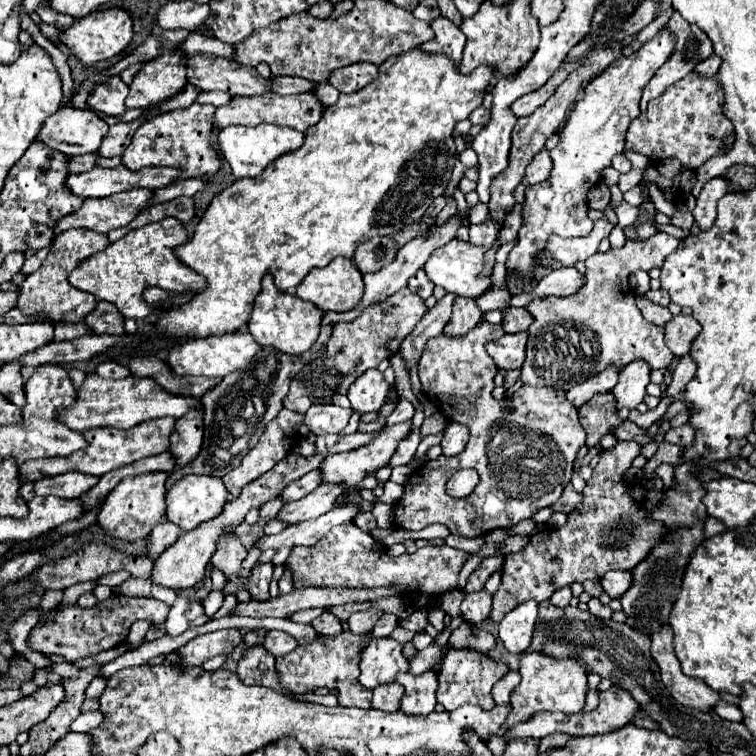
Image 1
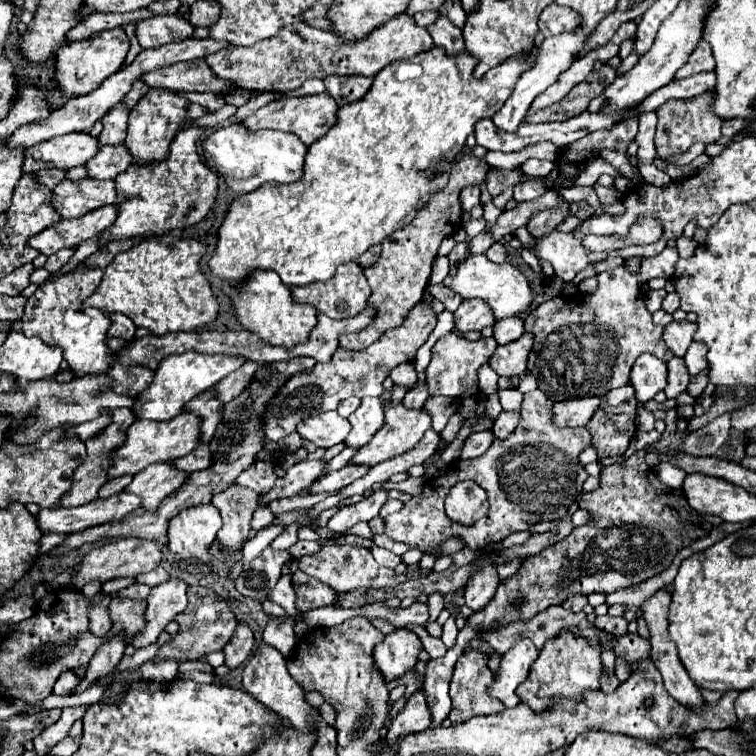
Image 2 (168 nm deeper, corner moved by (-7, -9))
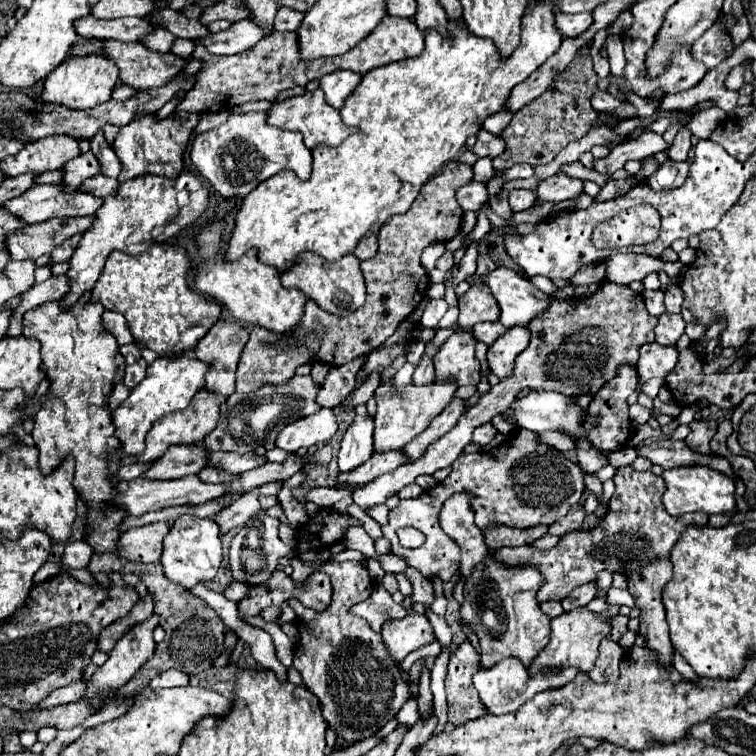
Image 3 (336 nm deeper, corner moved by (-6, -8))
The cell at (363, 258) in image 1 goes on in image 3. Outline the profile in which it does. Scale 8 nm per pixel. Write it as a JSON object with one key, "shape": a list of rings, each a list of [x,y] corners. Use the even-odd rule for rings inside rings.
{"shape":[[[365,236],[365,240],[361,240],[361,244],[357,244],[357,248],[353,250],[353,254],[359,260],[369,260],[371,256],[375,256],[377,252],[377,236]]]}

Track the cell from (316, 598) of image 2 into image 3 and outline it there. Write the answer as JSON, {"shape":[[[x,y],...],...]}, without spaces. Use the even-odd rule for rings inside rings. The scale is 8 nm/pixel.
{"shape":[[[329,562],[321,568],[329,572],[333,584],[333,602],[323,612],[313,612],[291,600],[295,610],[299,642],[295,646],[293,666],[299,670],[305,686],[321,700],[323,718],[337,732],[337,748],[349,748],[355,742],[373,736],[381,726],[395,718],[409,700],[409,686],[403,680],[397,662],[389,656],[385,642],[371,626],[351,614],[351,606],[371,596],[375,582],[359,562]]]}

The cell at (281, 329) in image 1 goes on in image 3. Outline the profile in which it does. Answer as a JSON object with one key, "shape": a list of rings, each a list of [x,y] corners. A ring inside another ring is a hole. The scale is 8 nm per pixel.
{"shape":[[[213,220],[195,236],[195,244],[201,256],[201,264],[193,270],[195,288],[215,298],[217,302],[225,304],[231,316],[241,322],[251,326],[263,326],[275,334],[287,334],[301,320],[307,298],[297,288],[283,288],[277,268],[261,264],[261,260],[257,260],[255,248],[247,250],[239,260],[227,262],[219,254],[223,228],[225,228],[223,220]]]}

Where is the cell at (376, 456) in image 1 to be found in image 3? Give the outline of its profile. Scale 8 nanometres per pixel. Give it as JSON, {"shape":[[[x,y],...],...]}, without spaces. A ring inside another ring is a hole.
{"shape":[[[385,378],[373,394],[377,400],[375,452],[401,450],[409,440],[413,440],[417,434],[421,434],[441,410],[445,410],[445,406],[455,396],[455,390],[457,390],[457,384],[453,384],[453,380],[449,380],[445,384],[437,384],[437,382],[427,384],[427,386],[407,384],[403,388],[395,388],[393,380]]]}

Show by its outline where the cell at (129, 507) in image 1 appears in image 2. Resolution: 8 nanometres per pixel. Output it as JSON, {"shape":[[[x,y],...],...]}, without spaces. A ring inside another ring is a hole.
{"shape":[[[150,465],[142,469],[142,473],[136,473],[134,481],[124,491],[138,495],[142,499],[142,507],[146,511],[154,511],[166,495],[174,493],[186,481],[186,477],[188,473],[182,473],[172,465]]]}

